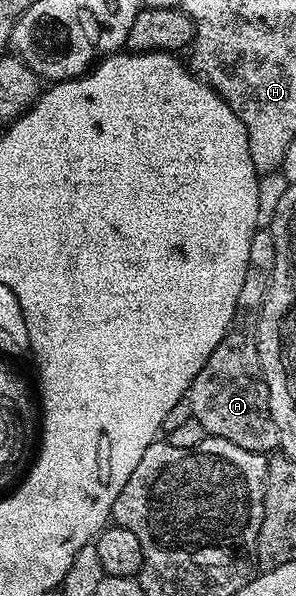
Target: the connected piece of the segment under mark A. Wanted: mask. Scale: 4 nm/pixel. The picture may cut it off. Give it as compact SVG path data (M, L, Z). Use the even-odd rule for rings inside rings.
M256 229L253 241L249 241L249 267L245 273L245 282L241 284L241 293L237 297L237 309L233 309L233 321L227 326L225 337L209 353L209 361L201 365L201 373L193 377L191 387L187 390L186 399L191 406L191 417L197 420L204 432L212 439L224 439L233 445L241 445L241 449L249 449L258 455L267 455L279 447L277 425L273 421L273 413L269 409L269 393L263 380L263 370L259 360L257 341L259 340L259 322L261 309L267 296L267 280L265 273L271 272L275 264L275 246L270 230Z

